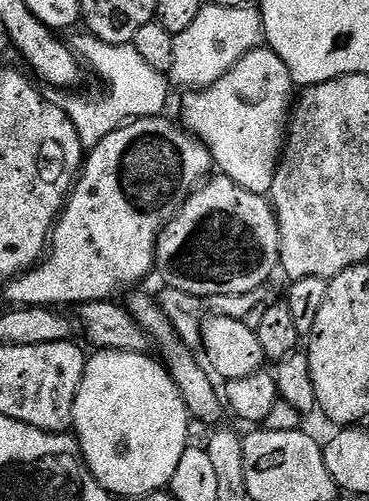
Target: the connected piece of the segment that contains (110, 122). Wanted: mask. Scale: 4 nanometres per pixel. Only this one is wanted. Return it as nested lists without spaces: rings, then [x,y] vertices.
[[[96,38],[88,39],[75,44],[76,51],[84,59],[85,56],[89,59],[90,66],[105,79],[109,87],[109,93],[102,100],[81,100],[73,108],[78,133],[86,145],[92,146],[134,118],[162,115],[166,111],[164,108],[169,100],[171,84],[166,73],[155,70],[155,66],[151,66],[151,62],[147,62],[147,58],[143,58],[132,43],[108,44]]]

